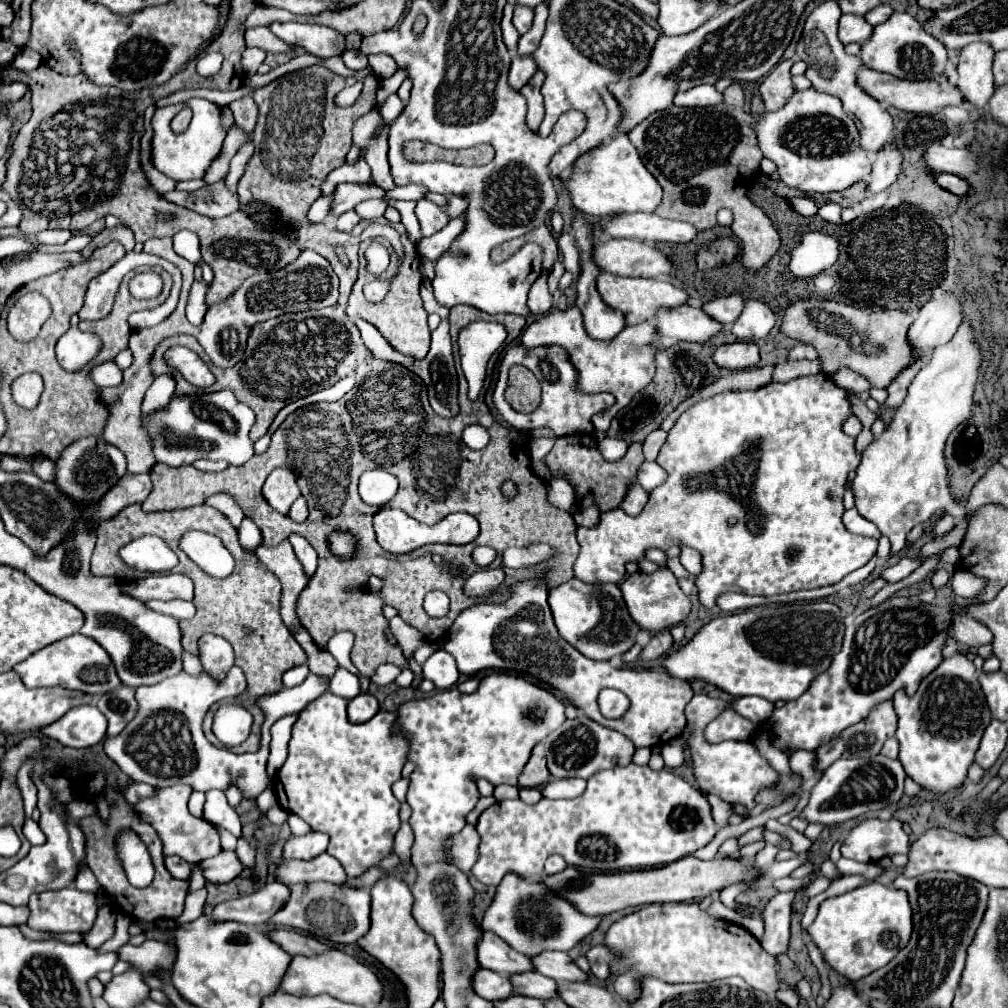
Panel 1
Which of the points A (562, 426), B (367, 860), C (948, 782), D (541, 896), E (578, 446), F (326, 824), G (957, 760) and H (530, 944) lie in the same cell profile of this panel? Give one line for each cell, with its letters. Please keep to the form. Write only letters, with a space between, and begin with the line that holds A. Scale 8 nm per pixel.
A
B F
C G
D H
E

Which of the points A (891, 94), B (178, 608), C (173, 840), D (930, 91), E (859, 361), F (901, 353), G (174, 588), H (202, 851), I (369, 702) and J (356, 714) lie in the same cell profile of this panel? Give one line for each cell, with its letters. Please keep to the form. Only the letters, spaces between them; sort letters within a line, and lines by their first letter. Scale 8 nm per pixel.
A D
B
C H
E F
G
I J

